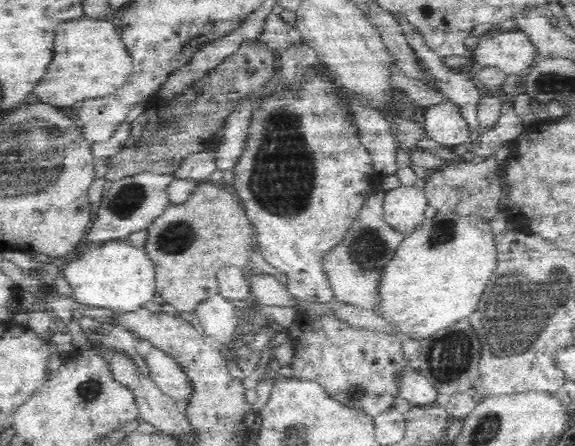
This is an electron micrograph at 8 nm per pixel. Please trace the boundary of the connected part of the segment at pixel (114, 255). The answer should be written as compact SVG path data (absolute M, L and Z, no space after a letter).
M108 241L100 246L93 247L86 251L81 251L80 257L74 261L68 261L64 265L61 275L70 289L73 298L84 305L109 309L116 314L132 311L142 307L147 301L158 299L155 291L155 269L153 261L146 255L144 248L133 246L129 241Z

